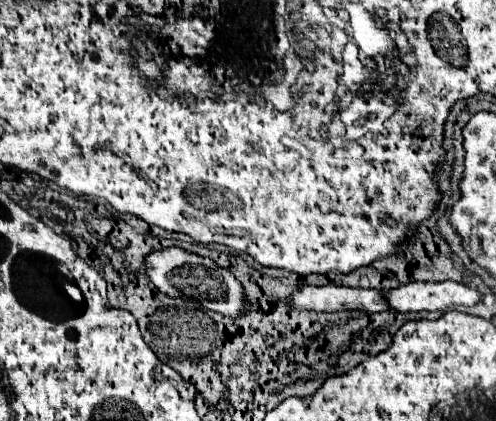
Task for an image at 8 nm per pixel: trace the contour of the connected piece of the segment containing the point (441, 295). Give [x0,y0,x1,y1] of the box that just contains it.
[386,282,480,312]

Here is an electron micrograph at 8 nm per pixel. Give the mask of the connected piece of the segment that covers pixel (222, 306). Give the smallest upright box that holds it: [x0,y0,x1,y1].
[144,246,246,316]

